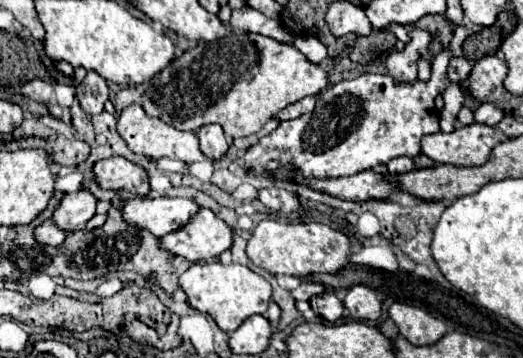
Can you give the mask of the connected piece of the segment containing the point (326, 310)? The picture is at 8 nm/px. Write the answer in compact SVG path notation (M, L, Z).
M324 291L320 295L314 295L310 299L310 305L312 305L312 311L316 315L320 315L332 323L342 319L342 315L344 315L344 303L336 297L334 291Z

